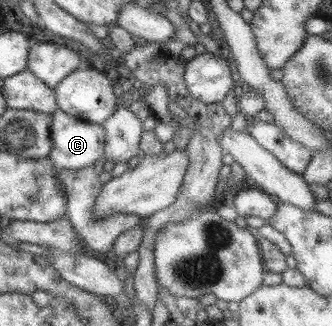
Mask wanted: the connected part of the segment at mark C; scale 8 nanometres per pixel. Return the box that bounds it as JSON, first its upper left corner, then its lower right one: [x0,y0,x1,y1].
[47,109,105,172]

